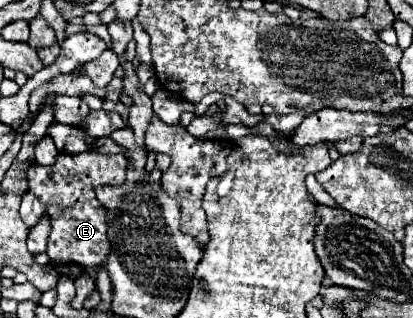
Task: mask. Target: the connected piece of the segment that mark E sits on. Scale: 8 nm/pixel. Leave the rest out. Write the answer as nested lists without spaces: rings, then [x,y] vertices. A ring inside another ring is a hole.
[[[92,150],[80,152],[80,154],[60,154],[60,158],[52,166],[38,166],[32,164],[32,168],[26,172],[28,174],[28,186],[30,190],[22,198],[20,206],[20,216],[26,226],[36,226],[42,216],[50,218],[50,244],[46,254],[54,264],[80,264],[84,268],[96,268],[104,264],[108,252],[110,252],[110,242],[106,238],[106,210],[100,206],[96,200],[94,188],[100,184],[110,184],[110,186],[120,186],[124,184],[126,178],[126,158],[122,154],[98,154]]]

